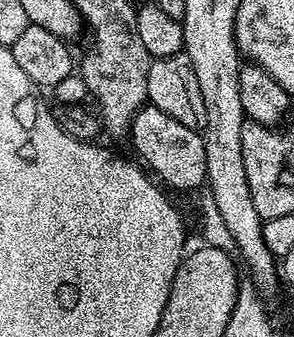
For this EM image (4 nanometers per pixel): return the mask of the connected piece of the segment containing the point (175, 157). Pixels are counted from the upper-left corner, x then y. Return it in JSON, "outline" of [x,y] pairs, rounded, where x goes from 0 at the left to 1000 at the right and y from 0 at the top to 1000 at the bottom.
{"outline":[[[514,306],[486,312],[469,329],[469,341],[456,341],[449,356],[446,418],[452,436],[463,439],[466,460],[459,457],[459,463],[575,564],[667,561],[677,549],[684,558],[704,540],[701,436],[690,404],[670,386],[605,365],[605,353],[578,353],[578,341],[565,341],[565,329],[537,329],[537,318],[524,318]]]}

